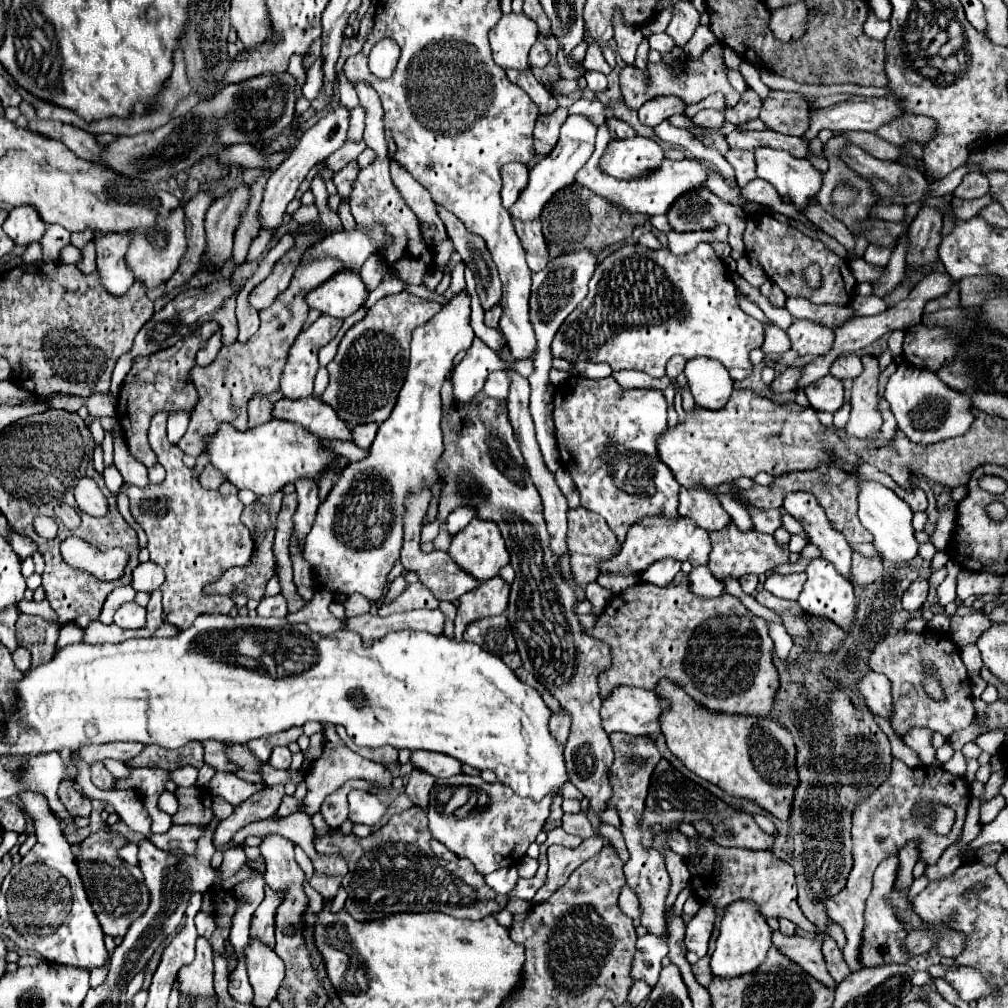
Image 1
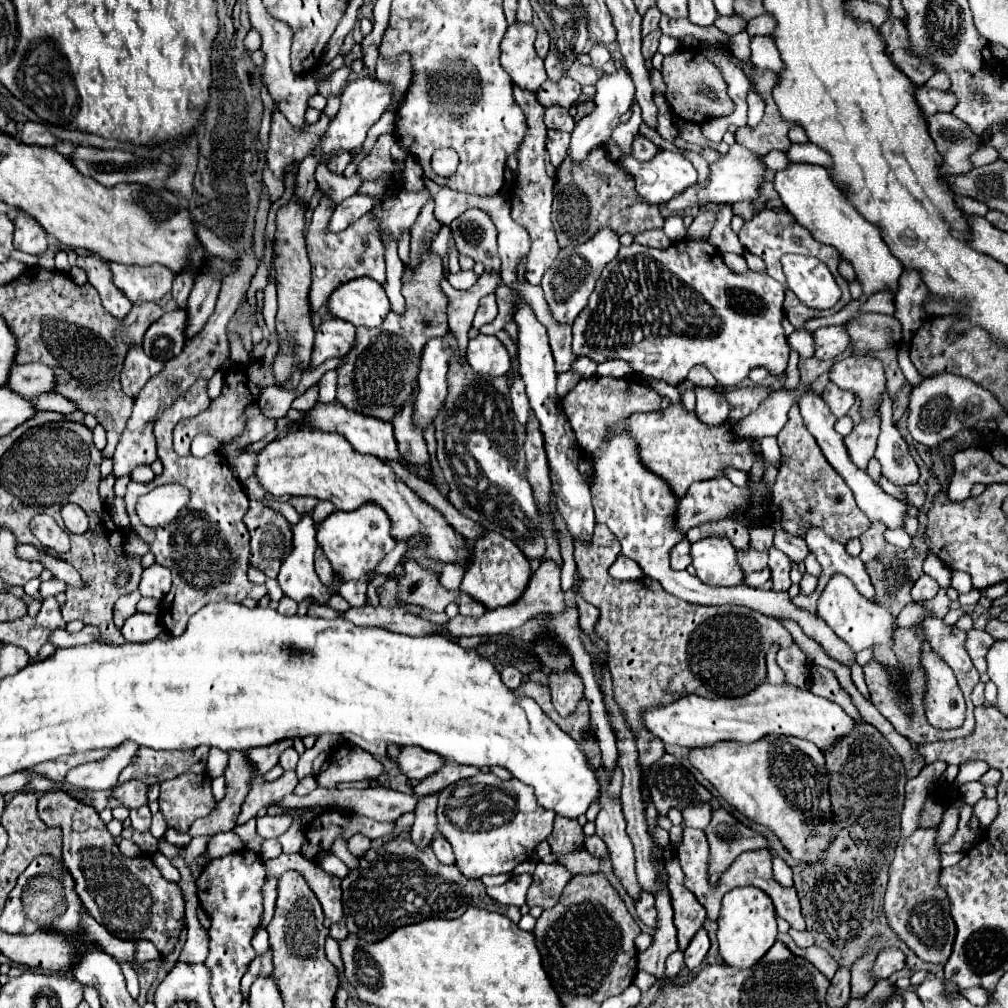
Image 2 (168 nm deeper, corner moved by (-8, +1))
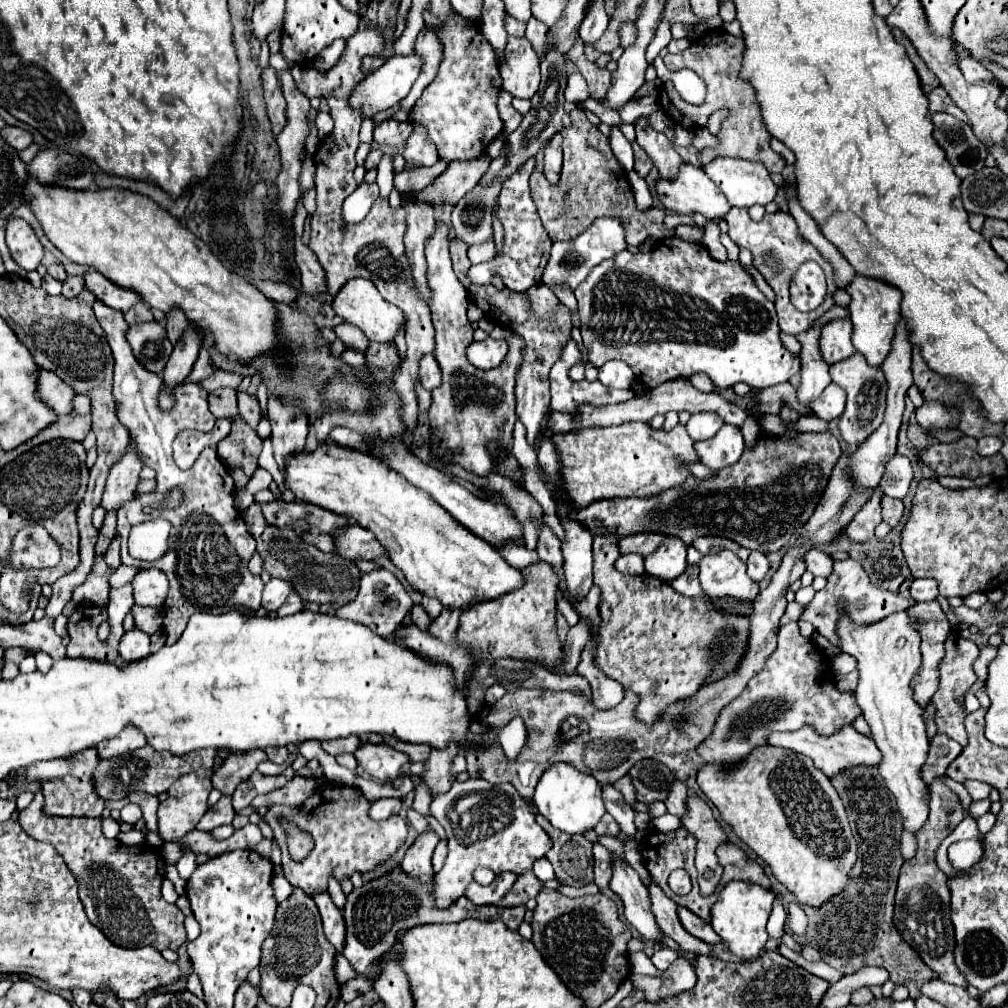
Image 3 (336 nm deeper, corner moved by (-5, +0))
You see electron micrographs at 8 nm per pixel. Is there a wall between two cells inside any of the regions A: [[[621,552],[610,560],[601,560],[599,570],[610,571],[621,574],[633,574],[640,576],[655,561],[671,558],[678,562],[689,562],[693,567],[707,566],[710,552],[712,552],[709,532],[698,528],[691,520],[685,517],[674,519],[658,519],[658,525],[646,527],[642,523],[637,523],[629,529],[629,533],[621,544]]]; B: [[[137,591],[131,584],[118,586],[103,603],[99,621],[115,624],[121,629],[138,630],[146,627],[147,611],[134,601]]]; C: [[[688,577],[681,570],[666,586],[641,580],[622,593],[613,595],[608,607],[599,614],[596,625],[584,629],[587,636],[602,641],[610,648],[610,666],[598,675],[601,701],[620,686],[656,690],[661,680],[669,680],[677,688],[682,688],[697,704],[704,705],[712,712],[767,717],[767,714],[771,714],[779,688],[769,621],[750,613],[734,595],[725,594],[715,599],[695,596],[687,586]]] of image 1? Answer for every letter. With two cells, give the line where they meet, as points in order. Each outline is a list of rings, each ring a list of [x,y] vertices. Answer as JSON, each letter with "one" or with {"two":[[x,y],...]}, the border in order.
{"A":"one","B":{"two":[[133,601],[124,602],[115,611],[112,618],[113,623]]},"C":"one"}

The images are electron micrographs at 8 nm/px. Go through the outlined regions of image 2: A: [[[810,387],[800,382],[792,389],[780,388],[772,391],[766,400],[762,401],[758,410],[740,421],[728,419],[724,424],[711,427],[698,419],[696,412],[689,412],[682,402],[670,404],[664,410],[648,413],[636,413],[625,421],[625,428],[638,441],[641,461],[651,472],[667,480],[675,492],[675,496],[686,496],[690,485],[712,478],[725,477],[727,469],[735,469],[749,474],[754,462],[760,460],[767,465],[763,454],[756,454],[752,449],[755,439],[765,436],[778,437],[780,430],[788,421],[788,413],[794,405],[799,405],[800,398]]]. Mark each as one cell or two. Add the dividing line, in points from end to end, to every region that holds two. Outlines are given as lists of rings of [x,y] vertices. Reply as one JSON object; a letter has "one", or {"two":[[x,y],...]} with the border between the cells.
{"A":{"two":[[736,422],[733,425],[733,431],[736,434],[740,437],[747,436],[754,439]]}}

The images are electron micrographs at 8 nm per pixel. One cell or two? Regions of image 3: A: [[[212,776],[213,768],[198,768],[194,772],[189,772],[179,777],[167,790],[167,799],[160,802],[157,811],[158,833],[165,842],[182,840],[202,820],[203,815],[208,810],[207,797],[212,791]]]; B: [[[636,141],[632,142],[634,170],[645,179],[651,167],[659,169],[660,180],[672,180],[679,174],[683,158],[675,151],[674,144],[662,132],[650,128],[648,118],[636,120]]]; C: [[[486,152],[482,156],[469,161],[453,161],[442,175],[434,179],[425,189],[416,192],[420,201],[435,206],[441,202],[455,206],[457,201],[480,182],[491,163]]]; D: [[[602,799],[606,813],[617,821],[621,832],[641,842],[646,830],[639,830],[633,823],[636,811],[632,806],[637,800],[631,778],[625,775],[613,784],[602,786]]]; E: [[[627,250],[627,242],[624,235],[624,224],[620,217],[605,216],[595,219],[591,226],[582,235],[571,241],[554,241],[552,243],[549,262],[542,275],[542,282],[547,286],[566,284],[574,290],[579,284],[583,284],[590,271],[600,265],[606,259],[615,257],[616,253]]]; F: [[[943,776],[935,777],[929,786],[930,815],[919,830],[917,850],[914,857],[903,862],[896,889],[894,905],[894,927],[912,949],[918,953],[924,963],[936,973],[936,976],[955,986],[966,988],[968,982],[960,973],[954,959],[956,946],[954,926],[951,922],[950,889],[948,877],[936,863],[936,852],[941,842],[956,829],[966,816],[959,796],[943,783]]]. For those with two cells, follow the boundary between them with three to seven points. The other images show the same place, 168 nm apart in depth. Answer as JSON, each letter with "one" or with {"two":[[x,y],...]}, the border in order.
{"A":"one","B":{"two":[[636,141],[646,153],[654,164]]},"C":"one","D":{"two":[[612,784],[623,799],[632,805]]},"E":"one","F":"one"}

